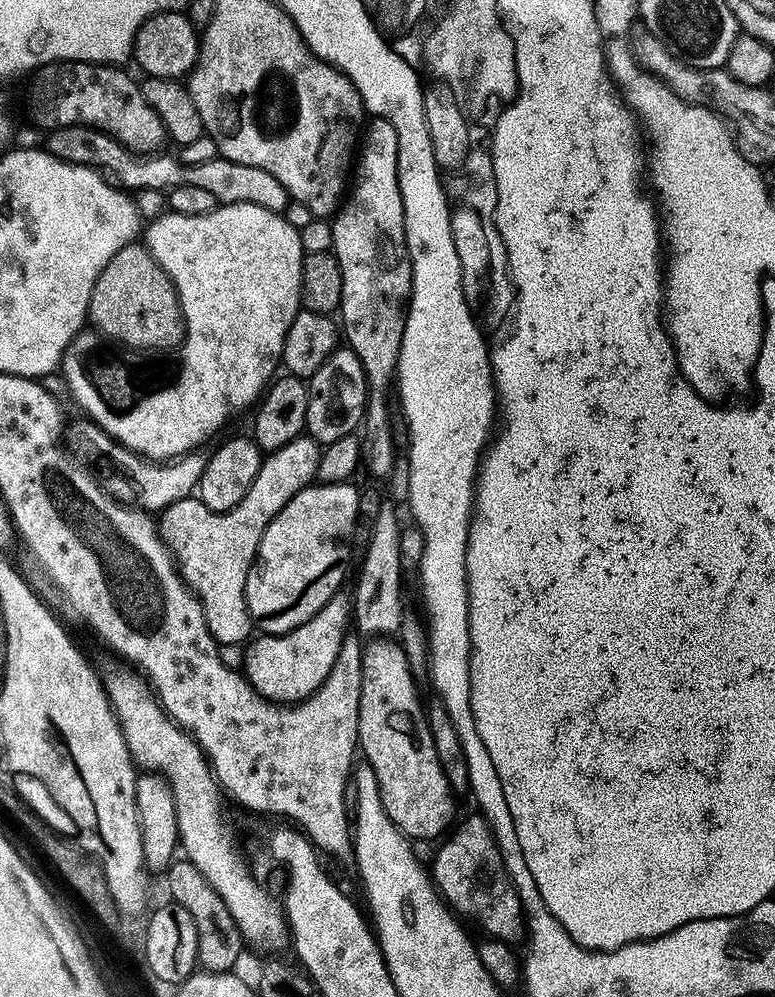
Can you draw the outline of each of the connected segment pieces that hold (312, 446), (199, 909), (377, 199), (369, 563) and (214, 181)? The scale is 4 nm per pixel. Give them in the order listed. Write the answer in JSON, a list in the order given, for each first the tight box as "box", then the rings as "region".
[{"box":[159,434,321,645],"region":[[[302,434],[261,459],[258,478],[254,478],[250,490],[246,490],[246,498],[230,511],[211,512],[199,498],[190,495],[159,513],[160,540],[172,553],[188,591],[200,601],[217,645],[243,645],[249,639],[248,631],[253,631],[254,625],[246,606],[246,578],[256,561],[262,534],[266,534],[268,523],[278,510],[316,480],[321,455],[321,445],[311,436]]]},{"box":[166,858,245,972],"region":[[[186,858],[173,859],[166,869],[168,876],[168,892],[175,903],[186,906],[190,918],[194,918],[194,926],[198,930],[198,964],[205,972],[231,972],[240,960],[240,951],[245,951],[243,934],[238,930],[238,922],[234,922],[234,914],[226,910],[226,902],[206,882],[202,870],[194,866]]]},{"box":[332,118,412,476],"region":[[[383,118],[369,119],[368,133],[363,133],[362,148],[364,144],[364,152],[368,156],[364,156],[354,168],[354,183],[351,185],[350,191],[347,193],[346,199],[343,201],[342,207],[335,213],[332,220],[332,233],[334,234],[334,242],[332,243],[332,252],[335,255],[338,266],[342,270],[342,298],[340,299],[340,307],[338,316],[344,319],[342,325],[342,336],[346,341],[347,347],[360,359],[361,366],[364,367],[364,379],[368,381],[368,403],[364,410],[364,419],[362,421],[362,456],[366,461],[366,468],[373,472],[376,476],[384,476],[392,468],[392,424],[388,421],[388,400],[384,397],[384,387],[388,383],[393,383],[394,373],[396,370],[396,361],[400,355],[400,347],[402,346],[402,338],[404,337],[404,321],[406,319],[406,301],[412,295],[412,261],[408,258],[408,246],[404,239],[404,206],[400,197],[400,183],[396,177],[396,127],[390,121]]]},{"box":[354,504,404,636],"region":[[[384,504],[376,521],[372,524],[372,533],[368,536],[368,545],[364,548],[364,561],[360,564],[360,577],[356,580],[356,596],[354,595],[354,617],[356,628],[368,636],[384,636],[387,632],[399,633],[400,623],[404,620],[404,580],[400,575],[404,572],[404,560],[400,557],[400,520],[390,505]]]},{"box":[46,125,290,213],"region":[[[78,125],[57,128],[49,131],[48,138],[50,138],[50,144],[47,144],[46,148],[47,151],[51,152],[52,156],[70,164],[82,164],[85,167],[95,167],[100,170],[106,168],[114,172],[118,180],[116,182],[126,190],[133,190],[132,188],[164,188],[163,190],[171,190],[185,184],[196,184],[199,188],[210,190],[210,194],[215,196],[220,204],[257,204],[266,210],[279,213],[283,213],[285,211],[284,207],[290,204],[290,197],[286,189],[280,185],[272,174],[266,174],[266,170],[262,170],[258,166],[246,166],[238,162],[216,158],[213,164],[204,164],[199,168],[196,164],[179,164],[174,157],[166,156],[164,152],[135,154],[121,145],[112,135],[91,126]]]}]

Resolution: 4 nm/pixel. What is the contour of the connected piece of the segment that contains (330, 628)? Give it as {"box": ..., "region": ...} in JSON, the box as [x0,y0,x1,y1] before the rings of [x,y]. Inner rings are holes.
{"box":[243,615,344,702],"region":[[[319,615],[311,616],[302,626],[282,632],[279,636],[257,635],[257,640],[253,639],[243,649],[243,675],[261,696],[279,698],[284,702],[299,702],[312,695],[327,678],[336,657],[332,654],[327,656],[324,652],[331,653],[337,647],[336,639],[343,634],[344,628],[340,624],[320,624],[320,619]]]}

